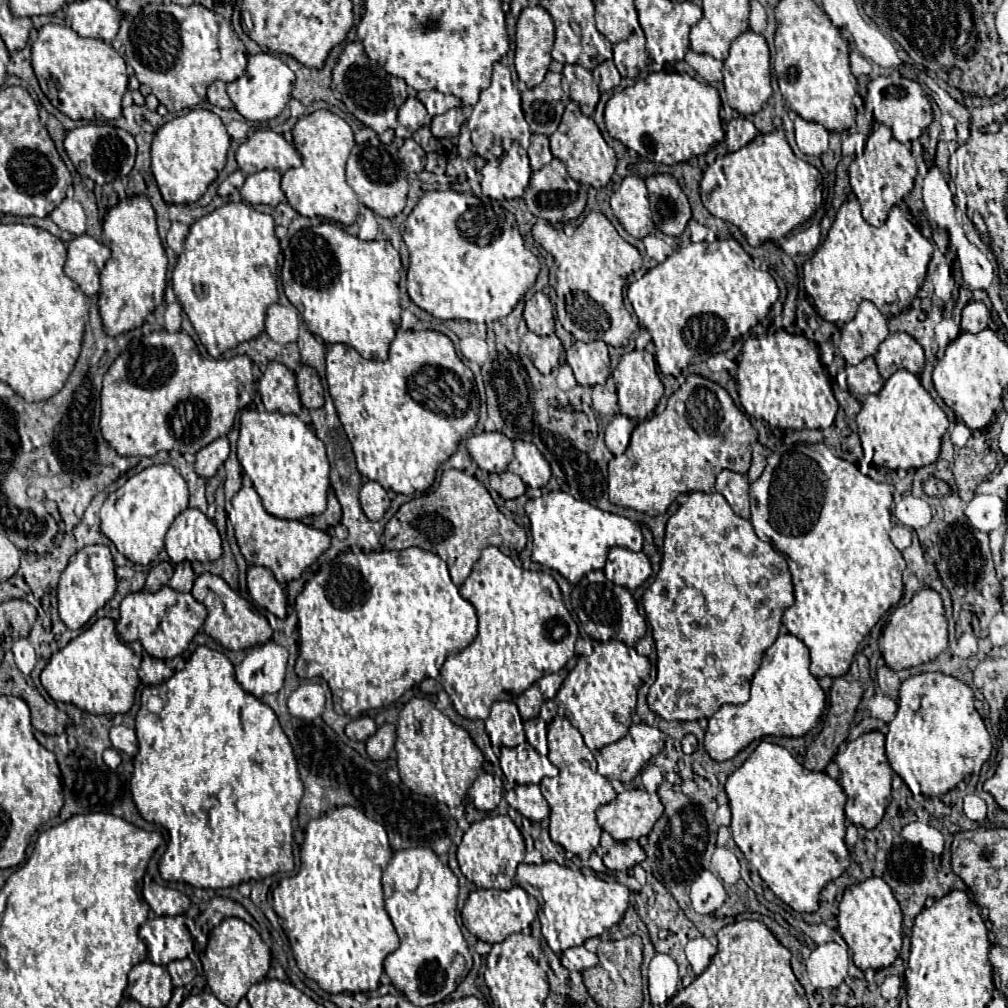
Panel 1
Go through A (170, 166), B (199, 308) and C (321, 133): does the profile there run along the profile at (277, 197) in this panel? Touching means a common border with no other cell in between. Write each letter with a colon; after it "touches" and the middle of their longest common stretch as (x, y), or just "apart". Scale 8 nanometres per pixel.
A: apart
B: touches (249, 204)
C: touches (281, 188)

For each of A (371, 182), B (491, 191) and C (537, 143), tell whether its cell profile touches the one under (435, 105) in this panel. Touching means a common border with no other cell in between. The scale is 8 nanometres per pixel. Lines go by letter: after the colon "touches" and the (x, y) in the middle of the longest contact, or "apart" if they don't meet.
A: apart
B: apart
C: apart

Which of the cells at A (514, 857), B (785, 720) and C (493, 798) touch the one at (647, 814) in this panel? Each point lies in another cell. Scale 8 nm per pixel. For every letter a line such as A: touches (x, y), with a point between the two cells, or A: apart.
A: apart
B: apart
C: apart

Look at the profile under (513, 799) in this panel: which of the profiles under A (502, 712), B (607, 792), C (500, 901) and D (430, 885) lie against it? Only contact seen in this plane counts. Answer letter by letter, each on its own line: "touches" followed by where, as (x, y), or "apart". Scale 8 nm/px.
A: apart
B: touches (545, 800)
C: apart
D: apart

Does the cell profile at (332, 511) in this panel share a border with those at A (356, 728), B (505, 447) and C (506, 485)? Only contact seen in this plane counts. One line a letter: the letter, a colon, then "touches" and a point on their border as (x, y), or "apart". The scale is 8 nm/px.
A: apart
B: apart
C: apart

